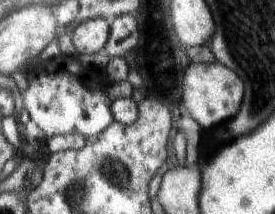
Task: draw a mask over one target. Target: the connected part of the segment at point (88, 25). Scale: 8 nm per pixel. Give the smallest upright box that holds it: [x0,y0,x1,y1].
[70,18,110,54]

